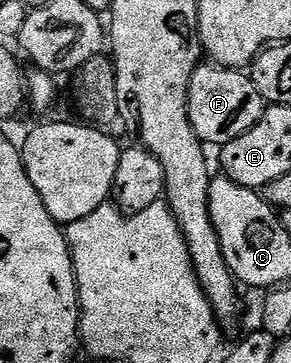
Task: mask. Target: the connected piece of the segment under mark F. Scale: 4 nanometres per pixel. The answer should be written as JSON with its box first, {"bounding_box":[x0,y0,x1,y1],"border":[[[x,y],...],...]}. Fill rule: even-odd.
{"bounding_box":[190,63,265,147],"border":[[[201,63],[190,79],[190,123],[205,146],[219,147],[230,143],[230,139],[238,139],[238,135],[250,131],[250,127],[260,121],[265,108],[265,99],[247,72],[226,69],[215,63]]]}

